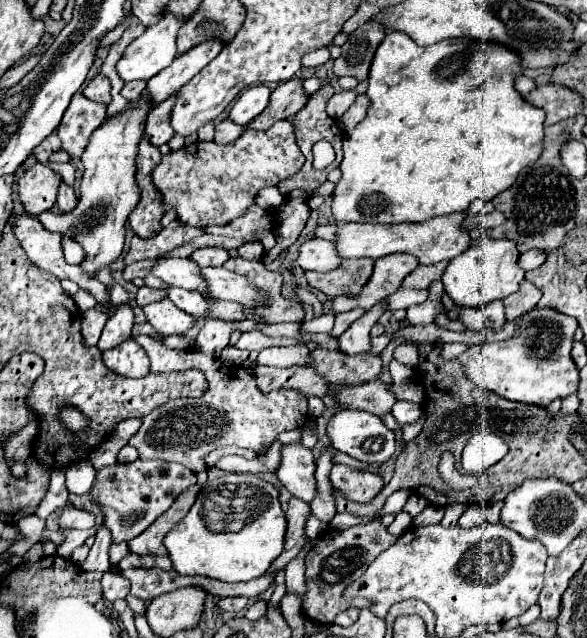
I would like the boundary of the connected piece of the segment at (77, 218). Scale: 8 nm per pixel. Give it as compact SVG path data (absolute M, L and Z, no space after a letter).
M146 100L134 102L130 110L118 114L116 118L108 118L94 134L86 152L82 154L84 176L80 184L78 206L70 214L40 214L40 222L44 228L68 234L84 248L86 256L80 262L80 268L96 278L96 272L104 266L112 266L124 248L124 224L128 214L134 210L138 202L138 190L134 182L134 158L136 146L144 132L144 120L148 116L150 104Z

